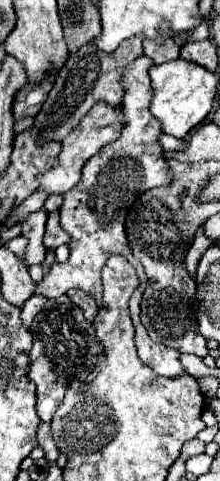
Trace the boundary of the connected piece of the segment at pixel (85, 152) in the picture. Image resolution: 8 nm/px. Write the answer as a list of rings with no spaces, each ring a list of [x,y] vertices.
[[[100,102],[98,106],[94,106],[82,120],[80,124],[62,140],[62,152],[58,154],[58,164],[54,168],[50,168],[48,172],[44,172],[42,176],[38,176],[38,190],[44,190],[48,196],[52,194],[66,194],[70,188],[76,186],[76,182],[80,180],[80,170],[84,166],[84,162],[94,156],[102,146],[114,142],[120,136],[124,124],[124,116],[120,112],[116,112],[116,108]]]

